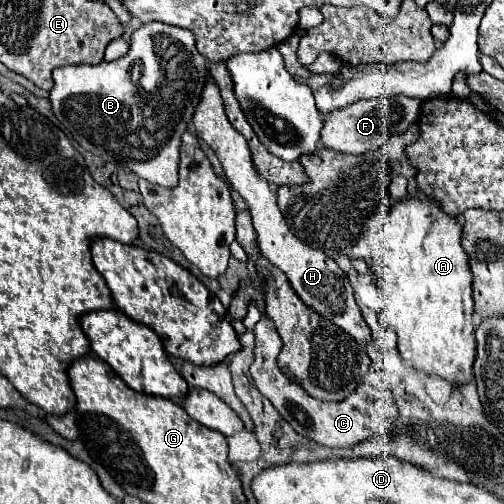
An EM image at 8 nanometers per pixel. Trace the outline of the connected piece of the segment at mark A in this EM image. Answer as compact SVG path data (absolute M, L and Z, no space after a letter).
M406 197L406 201L398 201L392 205L390 209L390 215L388 215L388 223L378 231L378 257L372 271L376 273L378 277L378 287L382 289L384 293L384 299L386 299L386 305L384 305L384 317L388 319L390 327L396 331L398 335L398 351L404 359L410 359L414 363L414 367L422 373L428 373L428 375L440 375L442 379L454 383L454 385L464 385L468 381L472 381L472 363L474 363L474 357L476 357L476 339L474 339L474 327L472 327L472 311L474 311L474 301L472 301L472 273L470 273L470 265L468 265L468 253L462 249L462 225L442 213L442 207L434 201L434 199L420 199L420 197Z

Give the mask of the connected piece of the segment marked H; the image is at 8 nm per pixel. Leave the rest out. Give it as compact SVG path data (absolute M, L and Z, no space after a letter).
M208 77L206 85L204 85L204 91L202 91L202 97L196 107L192 123L194 123L196 135L202 141L206 141L212 147L212 151L216 153L216 157L220 159L230 185L246 201L248 211L252 215L252 225L256 231L256 243L258 243L260 255L264 259L268 259L268 263L274 263L288 277L288 283L292 285L296 295L310 309L314 309L318 315L326 317L328 321L338 325L342 331L352 335L360 345L368 345L372 341L372 333L360 313L360 307L354 301L352 287L350 287L346 275L340 271L340 267L336 265L334 259L324 255L320 249L312 249L310 245L298 241L294 237L294 233L288 229L288 225L278 209L276 193L270 189L270 183L262 181L262 177L258 177L258 171L254 171L254 161L250 157L246 139L226 119L226 113L222 107L222 97L220 97L218 87L214 85L212 77Z

